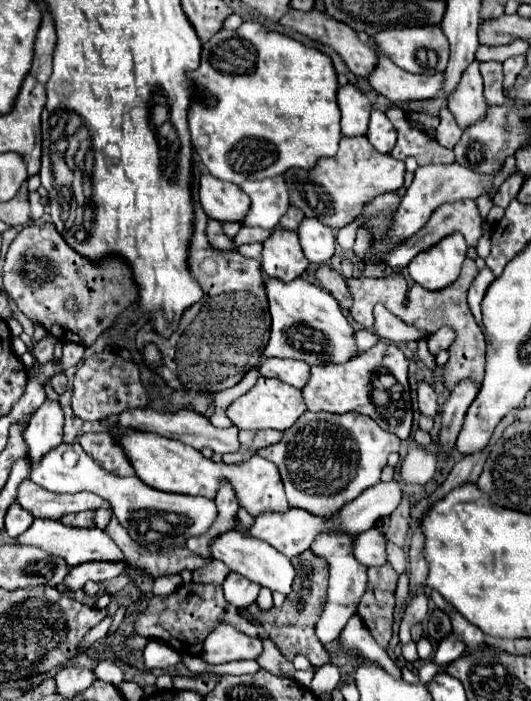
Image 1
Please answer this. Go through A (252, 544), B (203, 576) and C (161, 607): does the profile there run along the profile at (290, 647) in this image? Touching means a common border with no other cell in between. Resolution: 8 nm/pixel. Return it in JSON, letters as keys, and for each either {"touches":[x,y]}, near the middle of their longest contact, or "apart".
{"A":{"touches":[294,577]},"B":"apart","C":{"touches":[253,620]}}

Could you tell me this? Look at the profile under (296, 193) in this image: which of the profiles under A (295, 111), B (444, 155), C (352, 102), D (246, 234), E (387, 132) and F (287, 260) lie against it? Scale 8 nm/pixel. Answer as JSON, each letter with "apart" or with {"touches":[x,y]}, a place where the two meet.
{"A":{"touches":[316,161]},"B":{"touches":[395,158]},"C":{"touches":[353,135]},"D":"apart","E":{"touches":[374,147]},"F":"apart"}

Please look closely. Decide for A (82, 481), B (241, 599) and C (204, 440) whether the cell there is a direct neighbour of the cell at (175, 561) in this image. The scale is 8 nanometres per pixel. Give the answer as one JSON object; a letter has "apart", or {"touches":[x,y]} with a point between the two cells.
{"A":{"touches":[140,544]},"B":"apart","C":"apart"}

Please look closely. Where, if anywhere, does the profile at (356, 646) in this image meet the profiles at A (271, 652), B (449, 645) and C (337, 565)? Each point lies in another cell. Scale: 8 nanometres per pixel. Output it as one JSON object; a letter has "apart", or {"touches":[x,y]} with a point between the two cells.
{"A":"apart","B":"apart","C":{"touches":[346,624]}}

